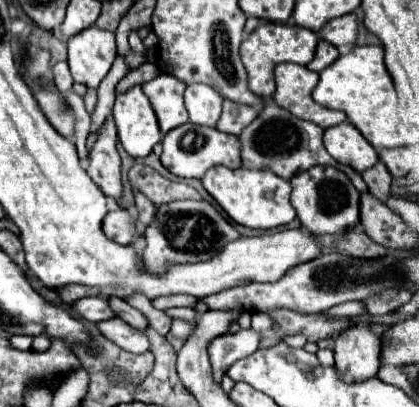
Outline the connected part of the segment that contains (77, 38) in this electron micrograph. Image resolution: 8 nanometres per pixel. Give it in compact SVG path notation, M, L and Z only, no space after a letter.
M89 26L87 30L71 36L67 40L67 48L71 76L75 82L85 84L87 88L99 86L117 56L115 34L99 30L97 26Z

